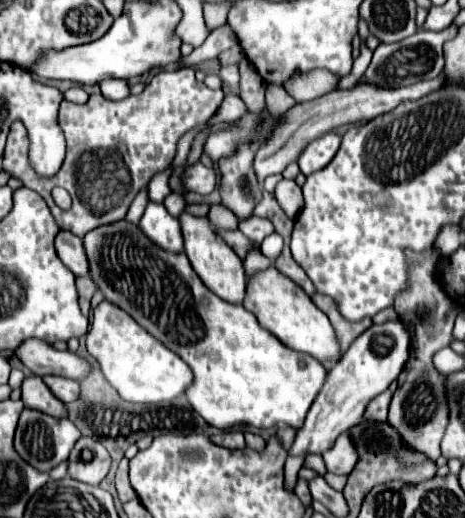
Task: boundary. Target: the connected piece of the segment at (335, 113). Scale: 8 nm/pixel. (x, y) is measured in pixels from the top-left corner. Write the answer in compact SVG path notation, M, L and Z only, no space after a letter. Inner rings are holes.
M439 75L437 79L425 81L425 83L417 83L413 87L399 87L399 89L381 89L381 87L373 87L367 83L359 83L351 89L335 89L319 99L307 101L307 103L299 103L293 109L289 109L283 117L279 127L273 131L271 139L267 143L263 143L257 149L255 155L255 171L257 177L263 181L267 175L275 175L275 173L283 173L283 169L289 163L295 163L299 159L299 155L303 153L303 149L319 139L321 135L347 125L347 123L359 123L359 121L369 121L377 115L383 115L387 111L391 111L393 107L397 107L401 101L405 99L419 99L423 95L427 95L429 91L435 91L437 87L443 85L443 75Z

